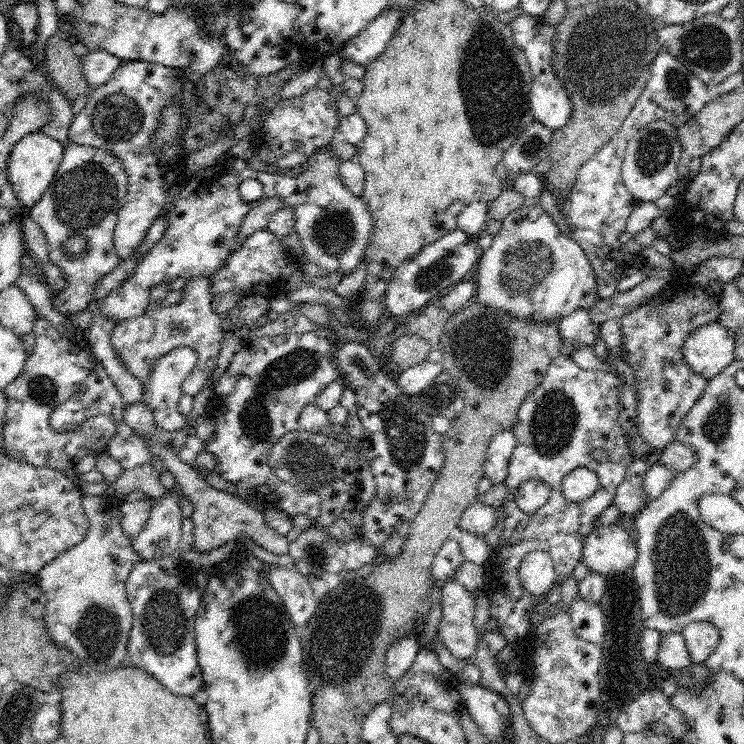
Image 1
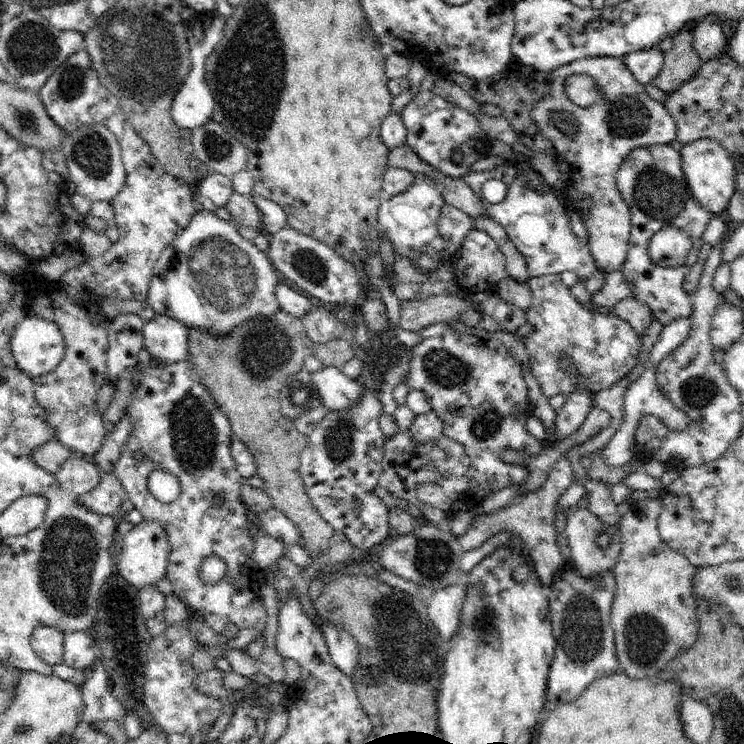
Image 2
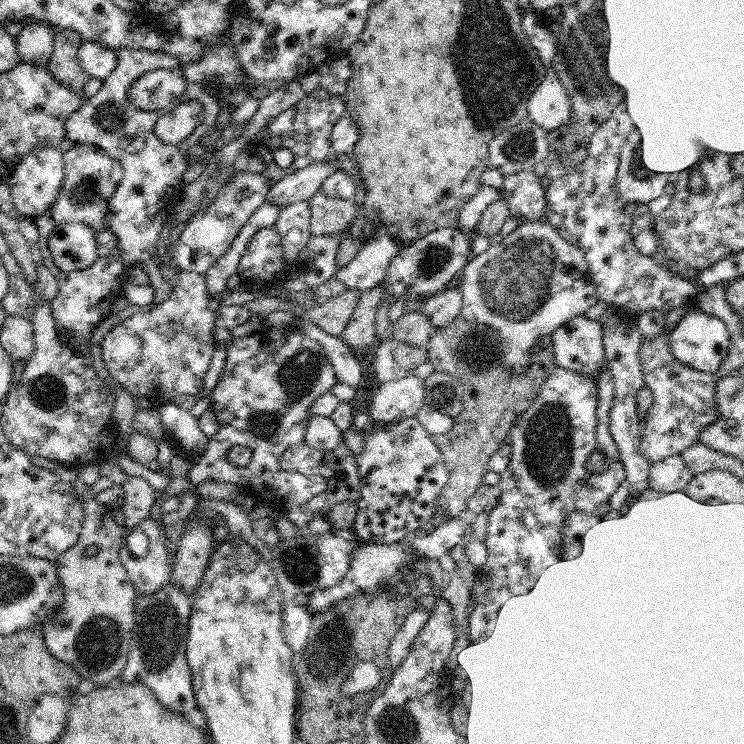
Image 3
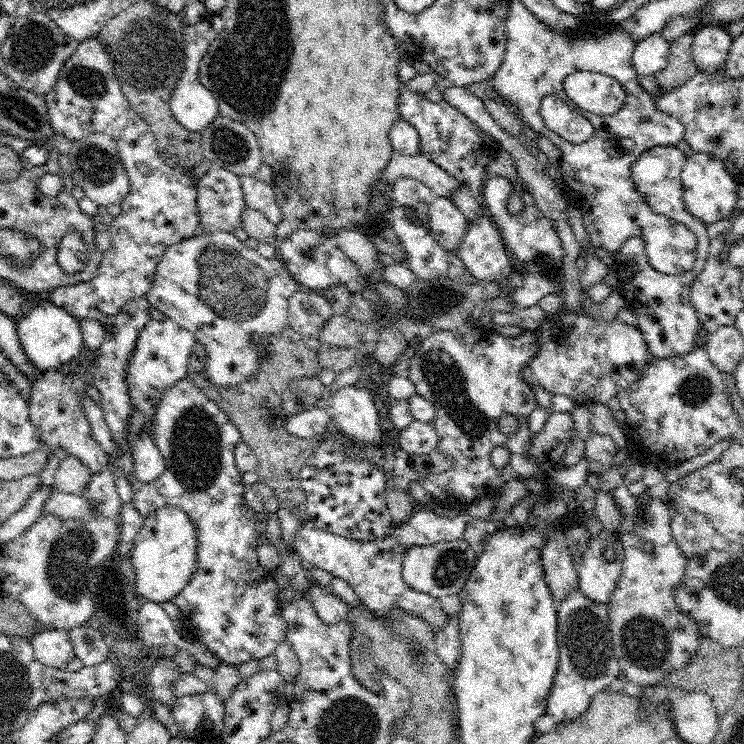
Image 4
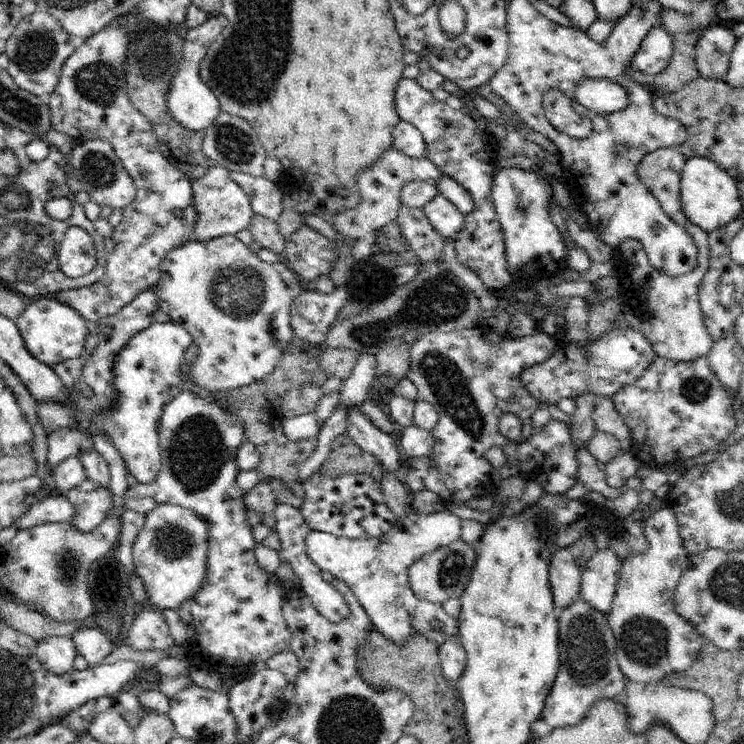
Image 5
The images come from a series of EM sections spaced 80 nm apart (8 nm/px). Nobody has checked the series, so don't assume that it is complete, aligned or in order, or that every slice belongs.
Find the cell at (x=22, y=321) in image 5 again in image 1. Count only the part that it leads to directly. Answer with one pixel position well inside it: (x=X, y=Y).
(x=709, y=348)

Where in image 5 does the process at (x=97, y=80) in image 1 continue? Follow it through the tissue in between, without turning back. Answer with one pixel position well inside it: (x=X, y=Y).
(x=656, y=52)

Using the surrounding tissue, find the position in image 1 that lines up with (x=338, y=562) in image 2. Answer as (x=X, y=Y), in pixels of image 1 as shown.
(x=405, y=562)

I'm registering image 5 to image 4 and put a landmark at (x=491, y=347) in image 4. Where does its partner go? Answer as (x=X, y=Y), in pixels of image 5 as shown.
(x=491, y=347)

